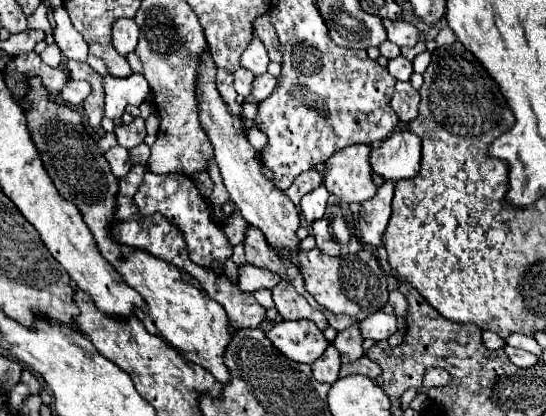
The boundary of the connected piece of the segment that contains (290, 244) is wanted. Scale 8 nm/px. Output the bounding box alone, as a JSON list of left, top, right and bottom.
[196,49,300,269]

